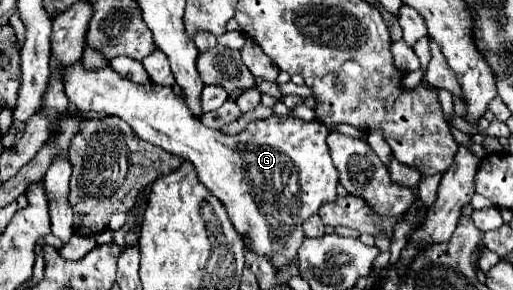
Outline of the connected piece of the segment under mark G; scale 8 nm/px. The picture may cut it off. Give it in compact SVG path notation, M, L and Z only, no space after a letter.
M81 61L67 67L65 71L65 93L73 107L77 107L81 113L107 113L117 115L123 121L131 125L131 129L137 133L139 139L157 145L173 155L179 155L187 161L191 161L197 169L197 175L201 183L223 203L227 209L227 215L237 229L237 233L251 239L251 245L257 253L269 255L277 269L283 269L289 261L295 261L297 249L303 241L303 221L307 221L313 213L319 211L321 203L335 201L337 191L335 185L339 181L337 169L331 161L329 147L325 143L329 129L319 121L303 121L297 117L281 117L273 115L263 121L251 121L247 129L243 129L239 135L223 135L221 131L213 131L205 127L193 113L189 113L185 101L181 95L177 95L171 87L161 85L137 85L129 79L123 79L115 69L105 67L97 71L87 71Z

